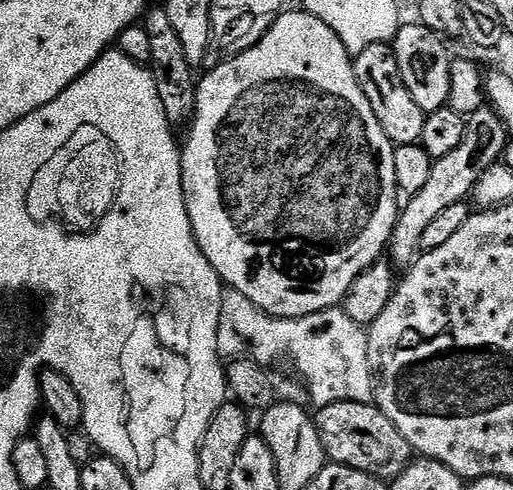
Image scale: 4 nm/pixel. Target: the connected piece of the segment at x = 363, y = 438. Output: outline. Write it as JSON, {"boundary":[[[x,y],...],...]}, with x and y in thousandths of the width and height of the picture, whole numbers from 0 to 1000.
{"boundary":[[[651,814],[630,824],[624,841],[614,841],[612,861],[624,878],[624,898],[641,939],[692,949],[712,957],[735,957],[764,945],[786,920],[797,918],[784,884],[768,867],[762,845],[747,829],[731,831],[731,820],[706,814]]]}

